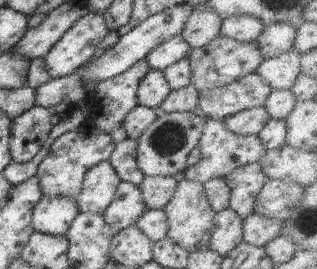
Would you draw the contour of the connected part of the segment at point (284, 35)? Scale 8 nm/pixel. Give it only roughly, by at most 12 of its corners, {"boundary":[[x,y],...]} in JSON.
{"boundary":[[274,23],[257,39],[264,59],[286,53],[297,28]]}

